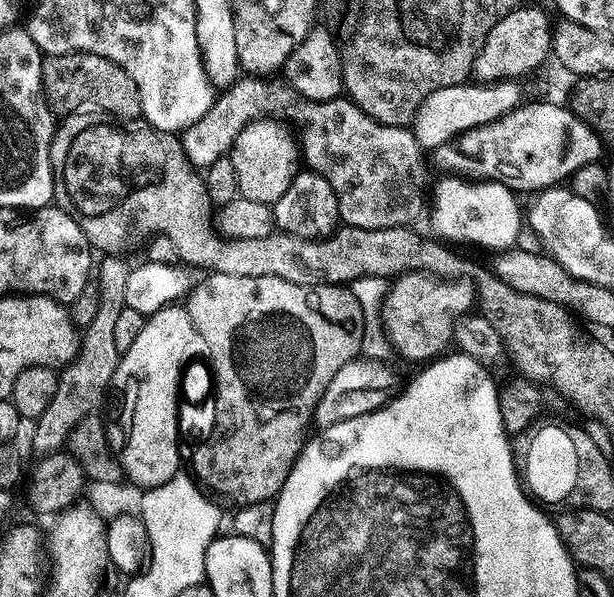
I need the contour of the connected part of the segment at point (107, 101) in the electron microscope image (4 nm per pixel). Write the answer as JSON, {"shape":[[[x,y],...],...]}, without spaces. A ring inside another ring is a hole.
{"shape":[[[68,52],[58,56],[45,56],[41,65],[45,99],[49,101],[49,107],[54,113],[68,114],[98,108],[101,112],[110,112],[110,117],[122,122],[136,120],[141,116],[139,90],[135,82],[131,82],[127,70],[115,66],[115,62],[99,58],[99,54]]]}

